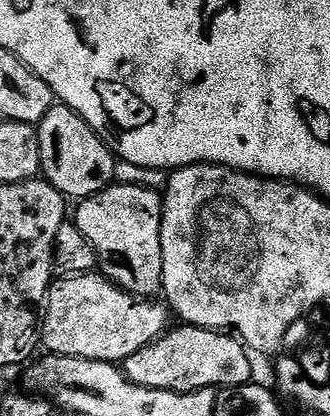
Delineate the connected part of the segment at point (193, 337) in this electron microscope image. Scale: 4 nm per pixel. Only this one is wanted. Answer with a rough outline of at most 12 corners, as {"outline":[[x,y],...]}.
{"outline":[[177,325],[123,361],[135,385],[238,387],[250,352],[224,331]]}

